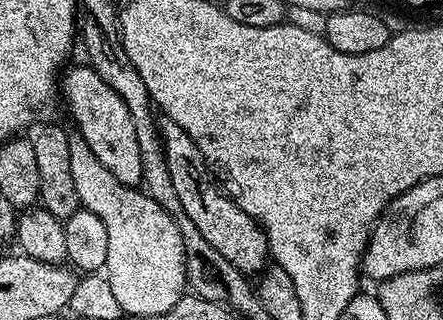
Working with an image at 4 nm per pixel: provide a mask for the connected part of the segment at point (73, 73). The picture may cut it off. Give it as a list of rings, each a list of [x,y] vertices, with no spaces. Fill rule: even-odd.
[[[73,65],[62,74],[61,97],[67,100],[67,109],[79,128],[78,136],[121,184],[138,186],[143,180],[141,147],[137,147],[137,131],[133,131],[129,107],[121,103],[121,95],[117,95],[117,91],[113,91],[113,87],[109,87],[109,83],[105,83],[105,79],[101,79],[90,65]]]

